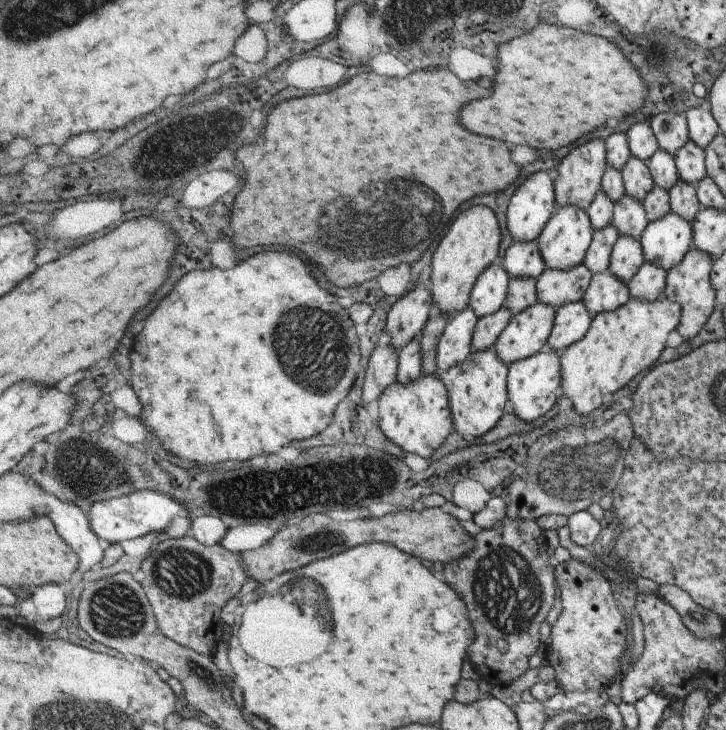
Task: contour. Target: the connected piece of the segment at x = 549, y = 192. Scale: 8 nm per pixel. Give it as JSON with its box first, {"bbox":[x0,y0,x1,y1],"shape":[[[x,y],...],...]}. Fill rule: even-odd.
{"bbox":[509,171,560,242],"shape":[[[550,171],[536,172],[530,176],[517,190],[509,208],[509,225],[514,240],[517,242],[537,242],[547,229],[548,222],[560,212],[560,204],[556,192],[556,181],[550,176]]]}

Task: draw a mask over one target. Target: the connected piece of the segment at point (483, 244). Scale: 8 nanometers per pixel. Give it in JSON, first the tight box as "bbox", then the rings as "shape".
{"bbox":[432,206,504,315],"shape":[[[490,206],[466,208],[454,222],[448,236],[442,240],[432,259],[432,294],[442,314],[457,315],[472,304],[476,282],[494,263],[500,261],[500,244],[504,238],[499,214]]]}

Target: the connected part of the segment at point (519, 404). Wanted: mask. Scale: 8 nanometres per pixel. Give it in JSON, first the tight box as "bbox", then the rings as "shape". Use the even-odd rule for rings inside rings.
{"bbox":[509,347,565,420],"shape":[[[550,347],[532,358],[519,361],[516,365],[511,365],[511,376],[509,377],[509,393],[514,404],[515,414],[520,420],[536,420],[550,412],[561,396],[565,394],[563,390],[563,359],[562,353],[552,351]]]}

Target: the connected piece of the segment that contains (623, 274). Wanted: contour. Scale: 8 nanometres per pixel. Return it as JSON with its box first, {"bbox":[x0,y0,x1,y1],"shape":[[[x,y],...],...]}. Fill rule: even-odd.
{"bbox":[609,236,646,285],"shape":[[[619,236],[612,247],[609,271],[628,285],[646,260],[642,250],[643,245],[639,239]]]}

